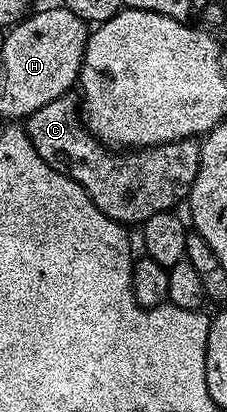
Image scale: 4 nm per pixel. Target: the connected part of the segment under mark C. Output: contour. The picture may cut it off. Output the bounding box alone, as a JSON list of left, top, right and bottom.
[23,96,201,224]

